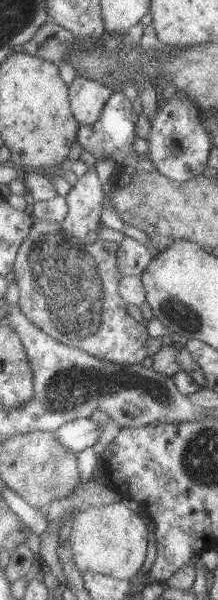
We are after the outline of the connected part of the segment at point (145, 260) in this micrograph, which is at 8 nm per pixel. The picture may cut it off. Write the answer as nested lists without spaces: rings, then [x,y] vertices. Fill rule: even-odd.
[[[125,237],[118,251],[121,273],[124,276],[141,276],[154,258],[149,250],[150,248],[145,247],[143,243],[131,237]]]

